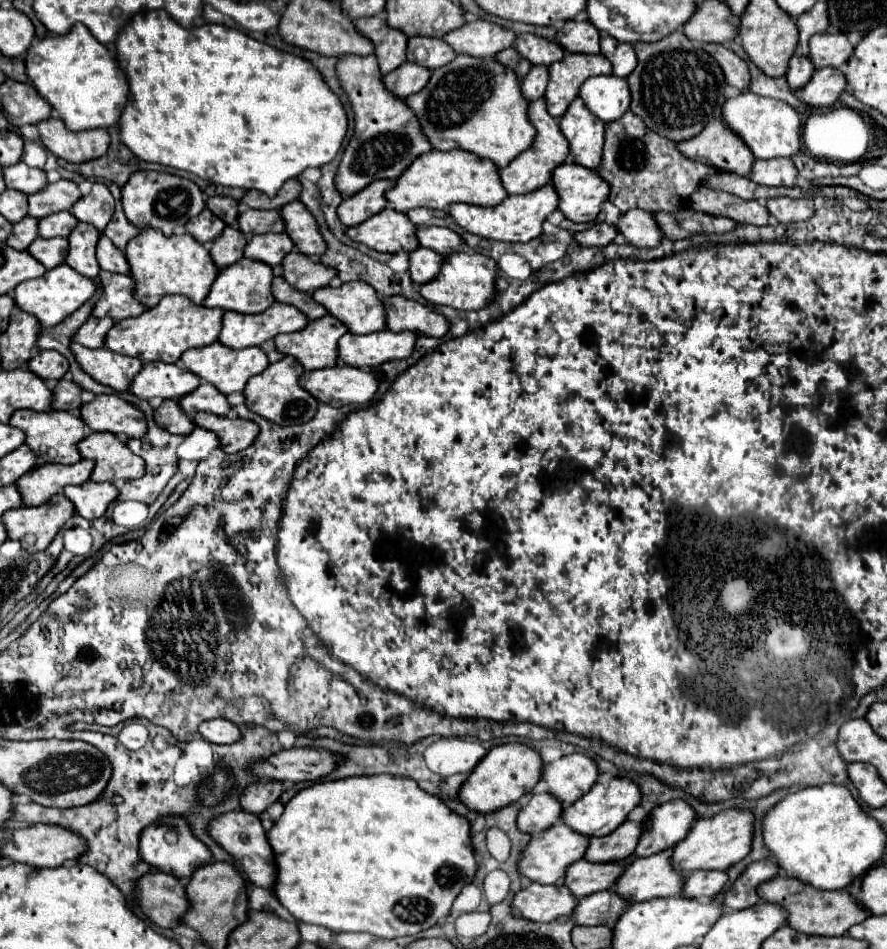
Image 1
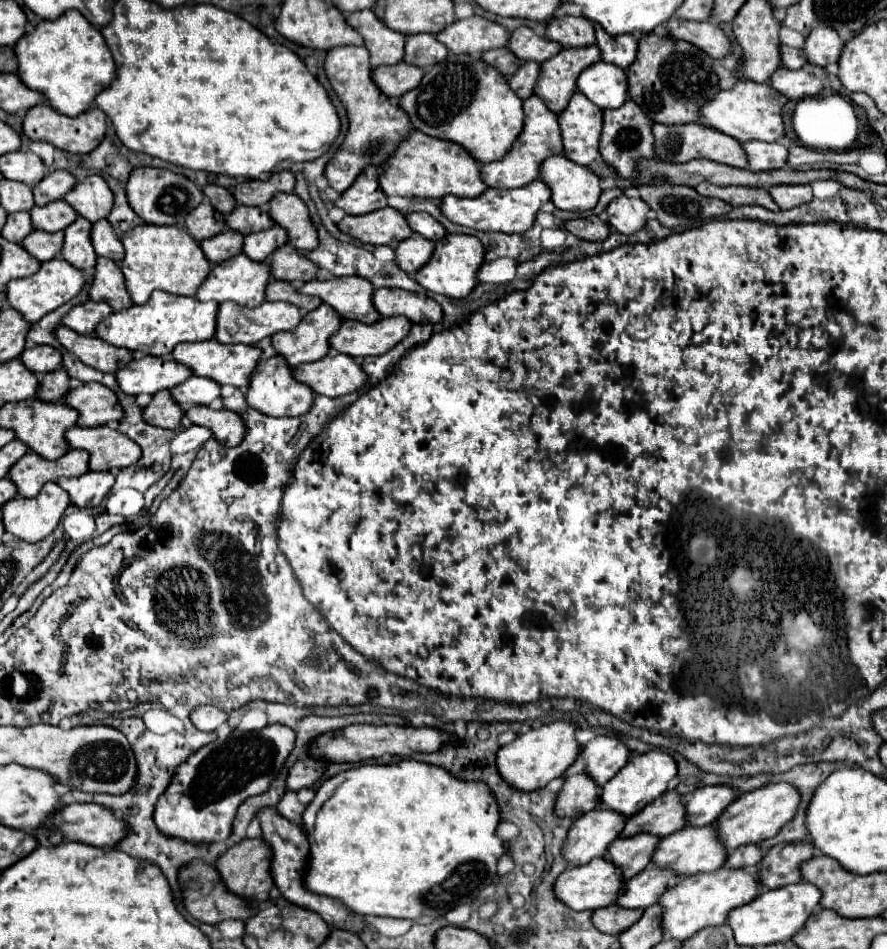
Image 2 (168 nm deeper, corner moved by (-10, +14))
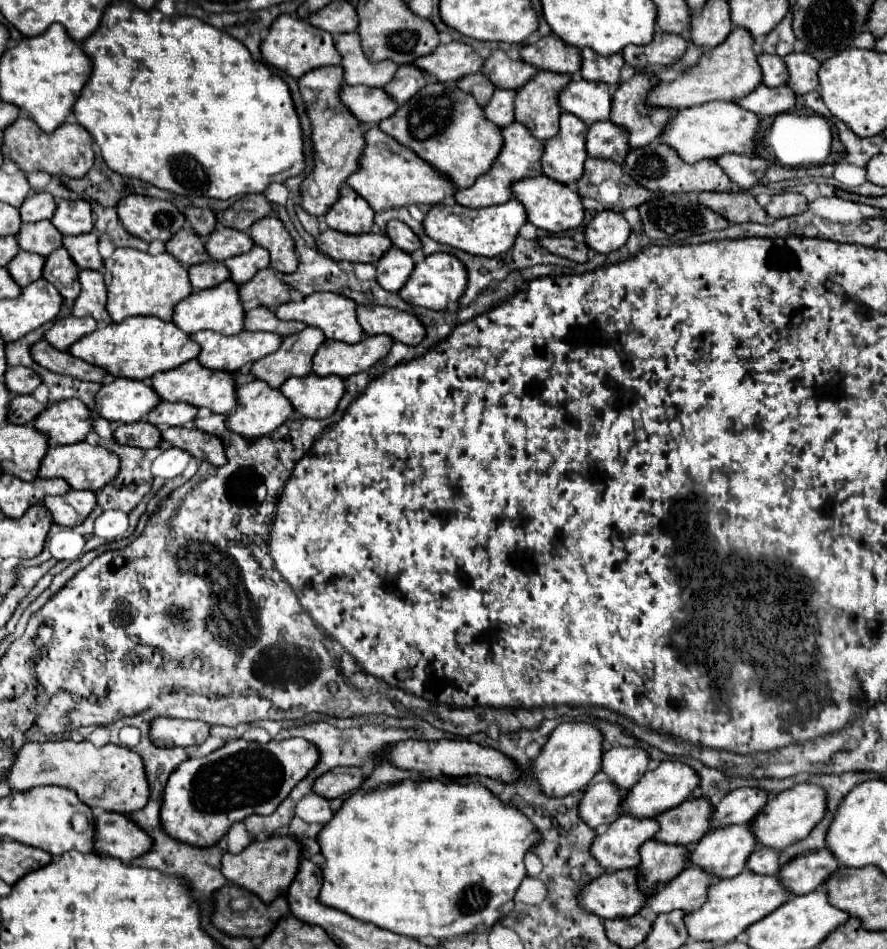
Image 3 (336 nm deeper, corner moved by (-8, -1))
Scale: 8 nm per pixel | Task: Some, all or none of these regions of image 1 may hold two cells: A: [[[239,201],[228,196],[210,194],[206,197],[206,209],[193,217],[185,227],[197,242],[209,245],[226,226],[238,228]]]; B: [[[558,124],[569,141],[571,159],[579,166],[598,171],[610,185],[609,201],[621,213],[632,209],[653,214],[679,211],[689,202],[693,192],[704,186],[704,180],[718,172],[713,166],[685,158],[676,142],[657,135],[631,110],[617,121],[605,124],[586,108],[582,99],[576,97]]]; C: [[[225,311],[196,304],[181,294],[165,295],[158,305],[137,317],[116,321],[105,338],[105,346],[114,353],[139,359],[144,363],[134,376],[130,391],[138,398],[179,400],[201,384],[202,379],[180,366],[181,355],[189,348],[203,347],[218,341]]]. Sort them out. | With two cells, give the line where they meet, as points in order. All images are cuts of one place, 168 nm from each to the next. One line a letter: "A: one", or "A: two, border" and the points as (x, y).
A: two, border (206, 208), (215, 213), (226, 225)
B: two, border (606, 124), (604, 127), (604, 145), (601, 151), (598, 170)
C: two, border (178, 363), (176, 361), (172, 363), (152, 361), (144, 364)

